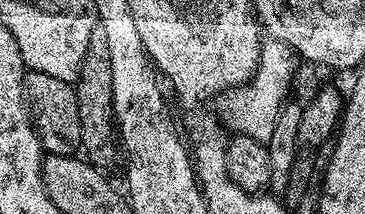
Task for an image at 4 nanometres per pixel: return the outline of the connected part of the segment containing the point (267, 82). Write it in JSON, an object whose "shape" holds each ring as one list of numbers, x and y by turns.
{"shape":[[272,38,266,39,261,45,261,65,257,68,257,72,253,76,252,81,236,90,230,91,222,99,226,99,221,104,221,116,225,119,223,121,224,127,230,133,238,136,246,136,247,138,255,138,255,142,268,145,271,134,275,130,275,122,279,122,281,108,290,99,289,87,293,84,293,71,296,70,297,64,299,65,297,53,292,52,283,42]]}

